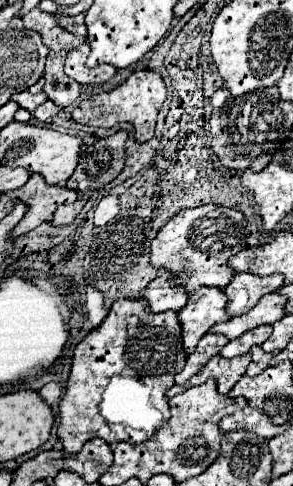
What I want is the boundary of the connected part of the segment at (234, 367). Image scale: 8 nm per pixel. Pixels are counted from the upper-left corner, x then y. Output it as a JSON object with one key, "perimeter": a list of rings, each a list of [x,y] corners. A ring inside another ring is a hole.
{"perimeter":[[[242,354],[238,358],[222,358],[222,356],[214,356],[196,376],[192,376],[186,384],[182,386],[172,386],[166,396],[172,398],[184,390],[188,390],[190,386],[200,386],[202,382],[206,382],[208,378],[214,378],[218,382],[218,392],[228,394],[232,390],[232,386],[246,374],[246,368],[250,364],[250,354]]]}

